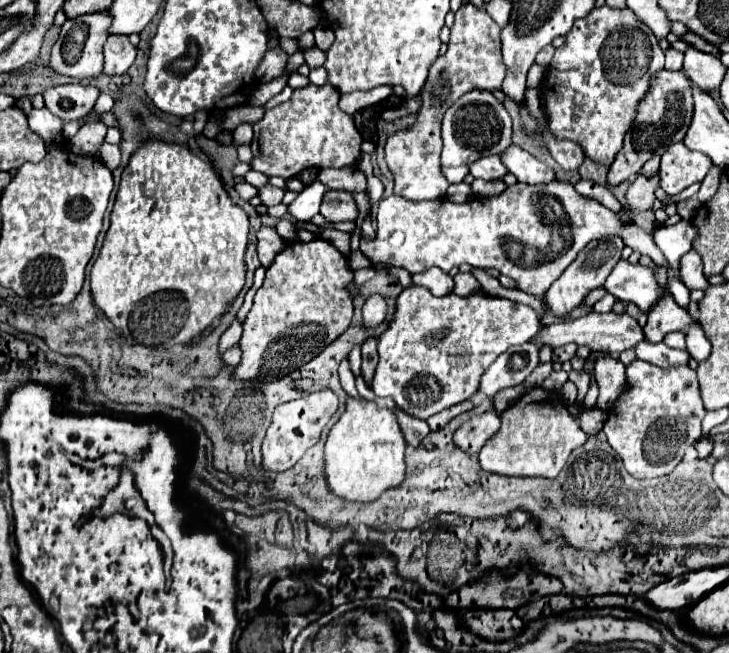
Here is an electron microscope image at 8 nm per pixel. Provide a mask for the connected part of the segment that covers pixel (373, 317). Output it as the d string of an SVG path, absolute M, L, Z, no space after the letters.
M371 295L363 305L363 321L365 321L365 325L369 325L369 327L379 325L385 319L385 311L387 311L385 299L381 295Z

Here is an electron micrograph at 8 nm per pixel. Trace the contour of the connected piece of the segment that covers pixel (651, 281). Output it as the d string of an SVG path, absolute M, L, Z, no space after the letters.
M623 259L613 267L611 275L605 281L605 289L617 299L635 303L645 313L661 297L653 271L641 265L631 265Z

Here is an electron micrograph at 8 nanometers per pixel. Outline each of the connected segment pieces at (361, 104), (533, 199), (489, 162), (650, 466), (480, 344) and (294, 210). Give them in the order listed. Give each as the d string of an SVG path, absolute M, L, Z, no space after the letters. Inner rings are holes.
M377 87L377 89L371 89L371 91L357 91L357 93L343 93L341 95L341 101L339 101L339 107L345 113L353 115L359 109L371 107L371 105L387 99L391 93L393 93L391 87Z
M517 181L499 195L471 197L465 203L453 203L447 197L435 201L407 201L397 195L385 197L379 203L377 235L373 241L361 237L361 251L369 259L403 267L409 273L419 273L429 267L439 267L449 273L463 263L481 269L493 267L511 277L517 289L543 297L589 241L607 235L621 235L633 251L651 257L657 265L669 265L649 233L633 223L623 225L611 209L597 199L577 193L569 181L551 181L547 185L523 185ZM557 237L561 239L559 257L533 261L535 251L545 253Z
M499 155L495 157L481 157L479 161L471 163L471 175L479 179L501 179L507 173L505 165L501 163Z
M635 359L627 367L627 385L619 401L609 409L605 435L619 453L625 469L637 479L651 479L671 473L685 455L685 449L701 437L701 421L707 409L699 397L699 383L689 365L659 369L647 361Z
M411 285L397 297L393 319L379 337L379 365L375 369L371 389L379 397L391 397L397 407L409 415L427 419L451 405L469 399L479 389L485 369L511 345L531 341L539 329L539 317L527 305L519 305L501 297L489 297L479 291L467 297L459 297L455 293L435 297L429 289Z
M313 181L311 185L307 185L299 197L289 205L289 213L299 219L299 221L307 221L311 219L315 213L319 213L319 205L323 199L323 193L327 193L327 187L321 181Z

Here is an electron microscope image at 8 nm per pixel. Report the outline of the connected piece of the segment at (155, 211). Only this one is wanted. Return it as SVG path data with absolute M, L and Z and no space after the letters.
M145 139L135 149L135 153L129 159L129 165L121 173L119 193L115 197L115 205L113 205L113 211L111 211L111 225L105 233L99 257L95 259L93 267L91 267L91 295L93 295L93 301L105 313L105 317L117 329L123 331L123 337L133 341L133 343L141 343L141 345L147 345L147 347L173 347L177 343L187 343L193 337L201 335L205 331L205 327L209 327L215 321L215 317L223 315L227 311L227 305L237 297L237 293L245 285L245 261L243 261L243 257L245 257L247 243L249 243L247 213L231 201L229 193L225 191L223 179L221 179L219 171L213 167L211 159L205 159L205 157L193 153L187 145L181 145L181 143L169 143L169 141L163 141L163 139Z

